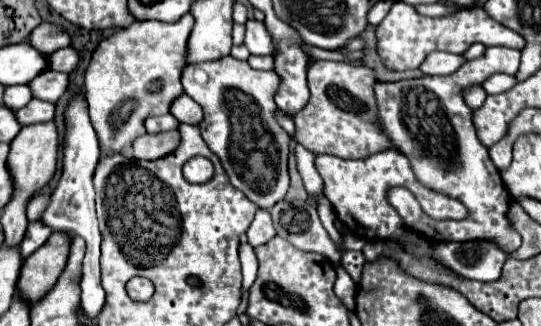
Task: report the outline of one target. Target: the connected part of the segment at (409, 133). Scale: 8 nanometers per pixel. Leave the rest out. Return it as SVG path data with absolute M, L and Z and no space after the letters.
M488 47L480 59L466 61L456 73L446 77L424 75L420 79L374 83L374 95L378 105L378 125L390 143L408 157L416 179L438 193L458 199L466 205L468 217L462 221L434 221L422 213L418 205L402 207L394 205L404 225L432 241L470 241L470 239L494 239L504 251L520 247L520 235L508 225L506 211L512 197L508 197L496 167L488 157L488 149L478 141L472 125L470 107L462 99L462 89L478 85L494 73L514 75L520 65L520 51L510 47Z

